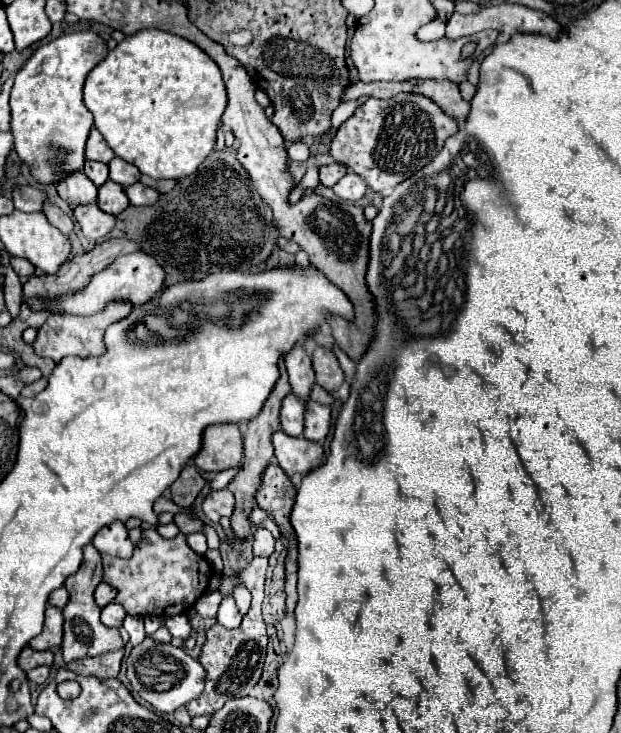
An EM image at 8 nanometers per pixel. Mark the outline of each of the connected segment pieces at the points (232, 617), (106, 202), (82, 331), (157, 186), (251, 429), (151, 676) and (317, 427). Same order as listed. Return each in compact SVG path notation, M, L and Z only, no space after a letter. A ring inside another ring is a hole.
M225 598L221 602L219 612L217 612L217 622L225 628L239 628L241 626L241 614L239 614L233 598Z
M107 180L107 182L99 188L97 206L99 206L103 212L107 212L107 214L113 214L113 216L121 214L121 212L129 206L129 200L125 198L123 192L125 192L125 190L123 190L117 182Z
M109 302L101 312L93 316L75 316L75 314L53 314L37 332L37 338L33 342L33 350L39 356L49 356L55 362L59 362L63 356L101 356L105 352L103 346L103 332L109 324L125 318L133 310L131 302Z
M143 176L141 182L145 186L151 186L157 192L167 192L167 190L171 190L175 186L175 180L155 180L155 178L147 178L147 176Z
M283 360L279 362L279 370L281 370L281 378L279 382L275 384L269 400L265 402L263 410L257 414L257 418L253 418L249 424L247 424L247 432L243 436L243 444L245 444L245 456L243 456L243 464L241 464L241 470L237 472L237 476L229 482L229 490L235 494L235 512L231 516L231 528L233 528L233 536L237 538L237 542L243 542L247 540L247 536L251 534L251 510L255 506L255 494L261 486L261 474L267 470L267 466L271 464L271 458L273 458L273 444L271 444L271 434L277 432L281 428L281 422L279 422L279 410L281 410L281 404L283 404L283 398L291 392L291 386L289 386L289 380L287 380L287 372L285 372L285 364Z
M145 638L139 646L135 646L125 660L127 664L127 678L133 690L153 706L159 714L171 714L179 706L185 706L187 702L199 698L203 692L205 682L205 670L197 660L193 660L183 648L175 648L171 644L155 642L153 638Z
M309 400L305 404L305 430L303 430L303 436L307 440L319 442L329 434L329 426L331 426L329 406L321 406L321 404Z

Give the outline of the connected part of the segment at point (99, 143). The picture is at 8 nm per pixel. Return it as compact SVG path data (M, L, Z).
M93 128L91 134L89 134L85 154L87 154L87 160L99 160L99 162L105 162L105 164L111 162L113 156L115 156L113 150L107 146L105 138L101 136L101 132L97 128Z

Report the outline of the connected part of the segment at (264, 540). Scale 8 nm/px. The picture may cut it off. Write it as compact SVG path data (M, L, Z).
M257 528L253 534L253 554L255 556L271 556L275 550L275 538L267 528Z

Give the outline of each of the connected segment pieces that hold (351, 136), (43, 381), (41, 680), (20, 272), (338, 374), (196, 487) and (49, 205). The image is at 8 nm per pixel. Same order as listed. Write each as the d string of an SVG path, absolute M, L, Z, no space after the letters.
M397 94L389 100L367 100L337 130L331 142L331 156L365 178L375 192L389 192L423 170L441 152L445 138L451 138L457 130L457 122L425 96Z
M42 377L38 381L25 386L20 394L24 397L32 397L39 394L39 392L43 391L46 386L47 386L47 378Z
M39 666L27 672L27 678L35 684L45 684L49 680L49 666Z
M11 256L9 260L11 268L17 272L17 276L31 276L35 272L35 266L29 264L25 258L17 258L17 256Z
M317 348L313 352L313 370L317 376L317 384L321 388L325 388L327 392L339 390L339 386L345 382L343 370L341 370L341 366L331 350Z
M193 464L185 466L179 480L171 486L173 502L177 506L191 506L203 486L205 486L205 478L199 474L197 466L193 466Z
M51 200L45 202L43 214L45 214L47 220L49 220L55 228L59 228L63 234L69 234L69 232L73 230L73 220L71 220L71 216L65 214L55 202L51 202Z

